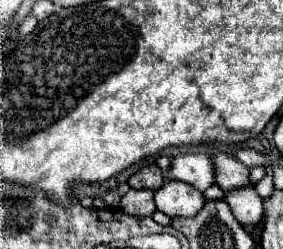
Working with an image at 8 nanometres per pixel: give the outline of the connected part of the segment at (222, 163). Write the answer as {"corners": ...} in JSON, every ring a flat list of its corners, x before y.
{"corners":[[217,153,213,161,215,161,215,183,223,191,249,185,249,169,241,161,225,153]]}

